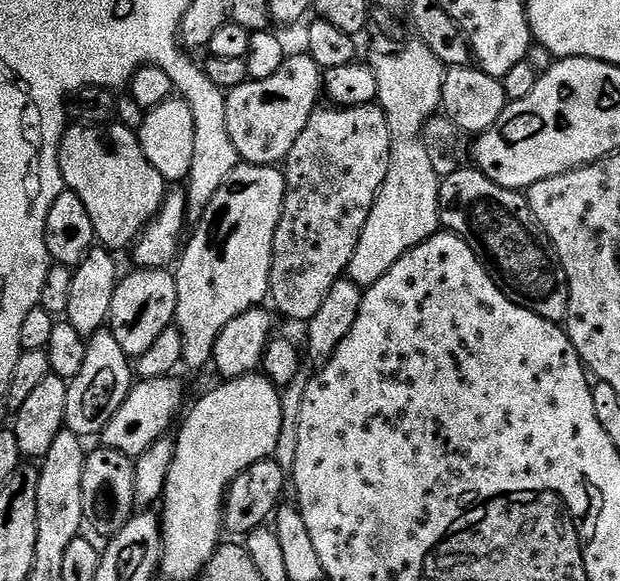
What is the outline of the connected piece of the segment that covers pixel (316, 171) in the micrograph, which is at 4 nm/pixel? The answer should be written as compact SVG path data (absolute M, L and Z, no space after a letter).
M378 103L362 104L345 108L342 106L320 107L309 118L301 138L293 142L285 161L287 193L283 203L281 222L273 238L273 258L271 259L270 303L275 303L274 311L287 320L306 322L321 310L329 290L346 273L351 265L357 242L365 230L365 222L379 197L385 174L393 155L393 141L387 115Z

